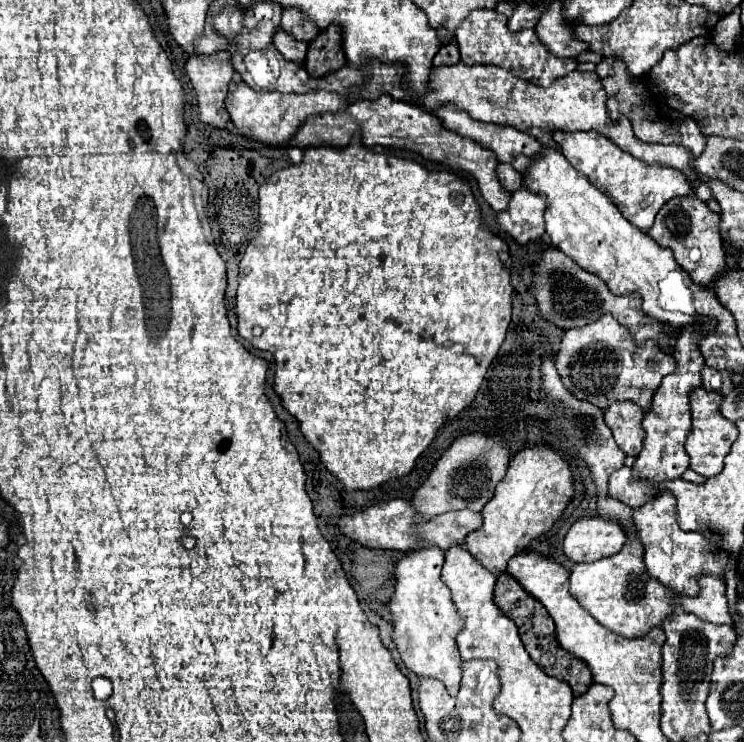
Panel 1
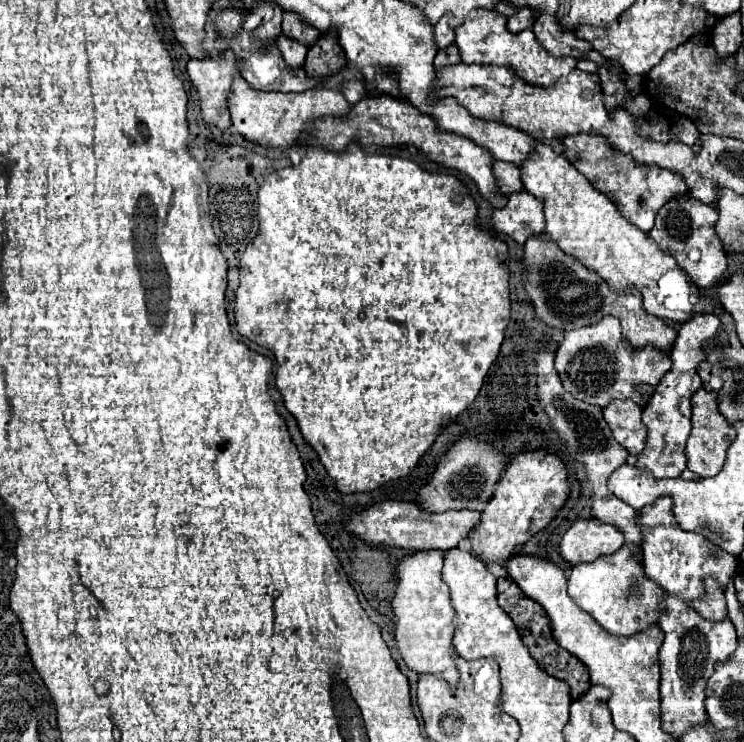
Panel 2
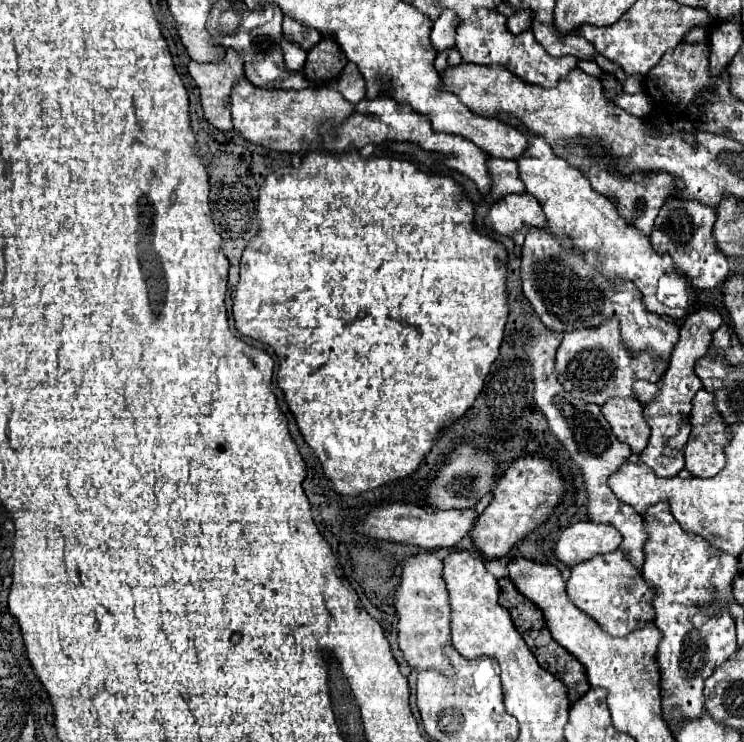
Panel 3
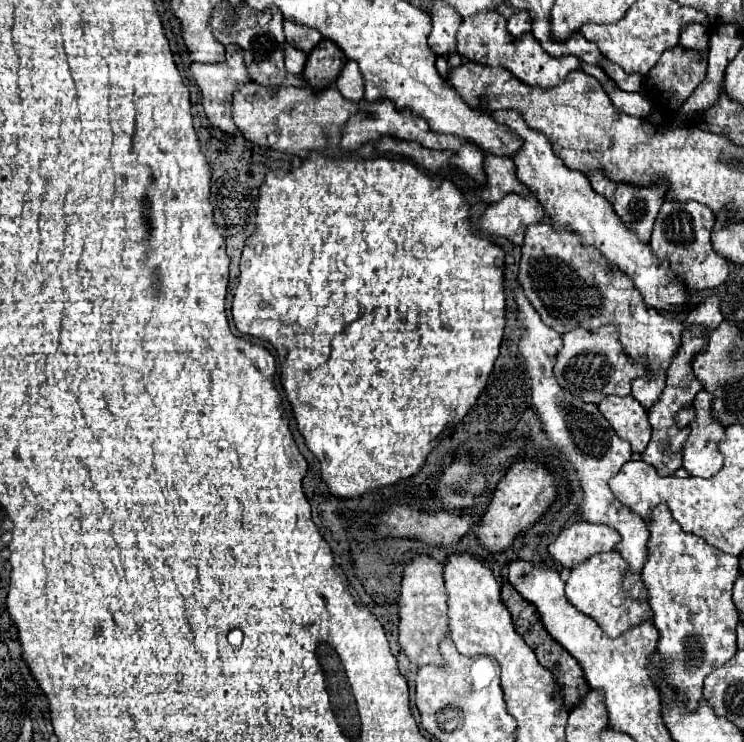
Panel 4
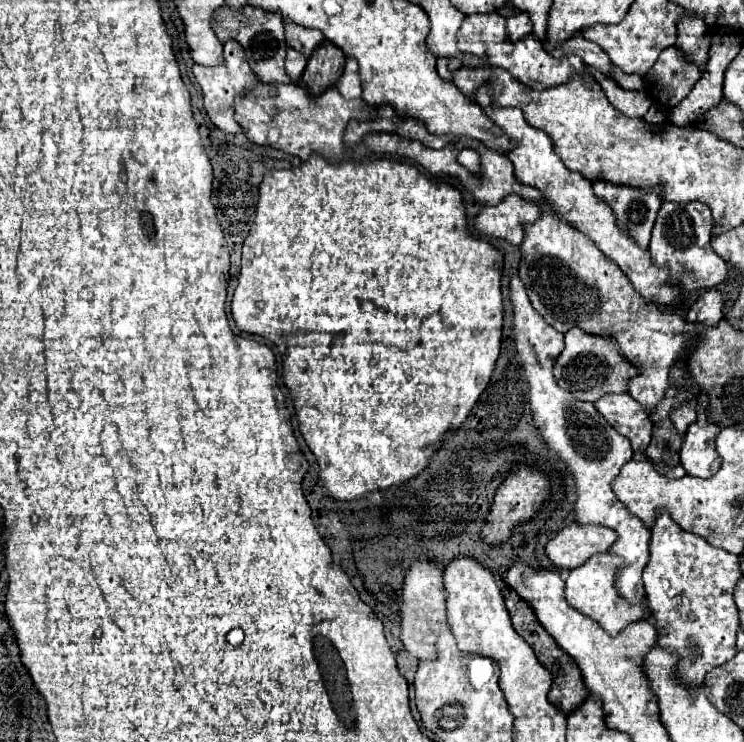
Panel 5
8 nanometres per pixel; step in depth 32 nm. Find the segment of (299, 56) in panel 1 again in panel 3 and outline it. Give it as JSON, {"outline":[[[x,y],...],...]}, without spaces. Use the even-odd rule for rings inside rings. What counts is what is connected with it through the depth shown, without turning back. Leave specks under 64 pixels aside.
{"outline":[[[282,40],[280,48],[282,48],[284,62],[288,64],[288,68],[290,70],[302,70],[302,66],[306,62],[306,50],[300,48],[298,44],[290,44],[290,40]]]}

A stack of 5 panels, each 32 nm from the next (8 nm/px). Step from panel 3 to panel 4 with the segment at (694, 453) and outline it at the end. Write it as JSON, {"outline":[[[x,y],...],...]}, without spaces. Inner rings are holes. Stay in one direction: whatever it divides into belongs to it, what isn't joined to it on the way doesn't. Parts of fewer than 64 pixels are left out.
{"outline":[[[700,390],[694,398],[696,418],[689,424],[690,433],[683,446],[683,465],[690,476],[710,478],[720,472],[724,456],[718,450],[718,442],[724,438],[724,426],[712,416],[712,396]]]}

